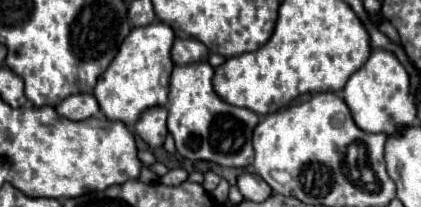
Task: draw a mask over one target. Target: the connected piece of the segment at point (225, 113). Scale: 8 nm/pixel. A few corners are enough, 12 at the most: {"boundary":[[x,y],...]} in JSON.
{"boundary":[[208,62],[174,66],[168,130],[188,160],[244,168],[258,114]]}

